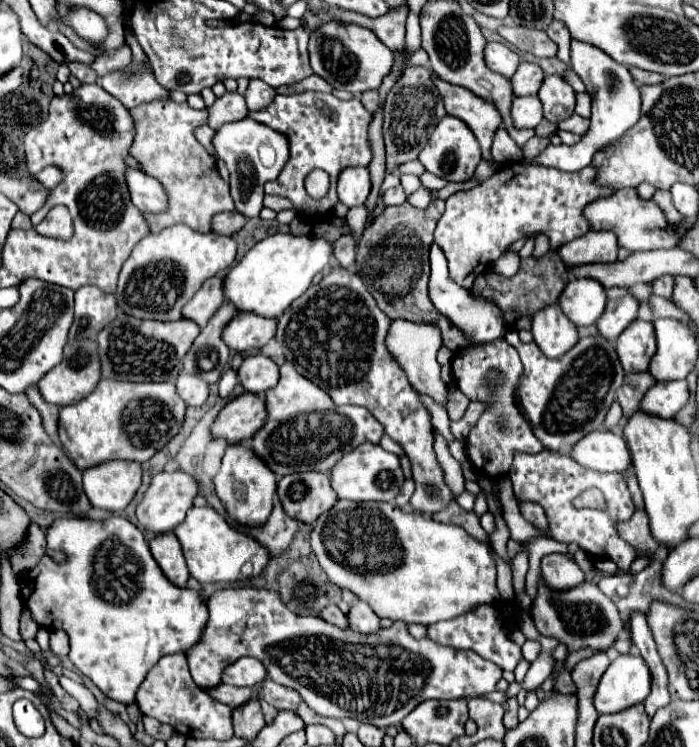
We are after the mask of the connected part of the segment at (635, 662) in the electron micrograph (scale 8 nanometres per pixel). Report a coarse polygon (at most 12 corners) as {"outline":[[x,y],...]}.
{"outline":[[619,655],[593,703],[599,715],[643,703],[651,675],[639,655]]}

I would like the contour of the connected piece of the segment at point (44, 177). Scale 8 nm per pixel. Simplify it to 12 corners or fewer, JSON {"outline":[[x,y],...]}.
{"outline":[[45,167],[37,175],[47,189],[61,183],[61,169]]}

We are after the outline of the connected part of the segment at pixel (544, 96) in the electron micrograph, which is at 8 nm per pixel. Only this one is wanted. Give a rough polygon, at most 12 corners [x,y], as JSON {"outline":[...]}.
{"outline":[[547,75],[537,97],[543,117],[571,117],[575,91],[559,75]]}

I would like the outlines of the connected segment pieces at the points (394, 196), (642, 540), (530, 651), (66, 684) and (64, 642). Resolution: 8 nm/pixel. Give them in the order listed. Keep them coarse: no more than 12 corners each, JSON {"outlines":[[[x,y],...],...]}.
{"outlines":[[[389,189],[383,193],[385,205],[405,203],[405,193]],[[645,511],[617,523],[619,535],[639,555],[653,553],[659,545],[649,531]],[[527,639],[523,643],[523,657],[527,661],[539,655],[541,643]],[[63,675],[61,687],[79,701],[89,719],[97,705],[93,693],[85,685]],[[51,631],[51,651],[67,657],[69,637],[65,631]]]}

